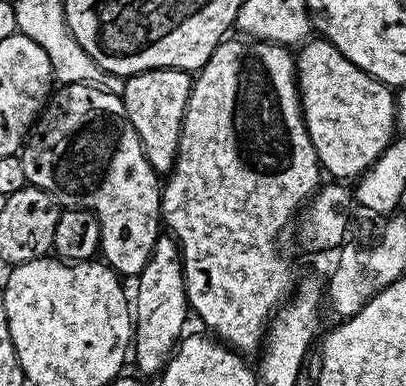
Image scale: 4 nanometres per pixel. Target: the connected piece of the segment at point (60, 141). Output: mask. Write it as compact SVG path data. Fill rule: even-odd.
M63 85L55 88L20 150L27 182L57 195L67 197L76 209L92 213L100 227L100 257L123 278L137 278L148 263L152 247L160 236L162 190L159 174L148 163L140 135L126 114L121 97L108 95L95 85Z

